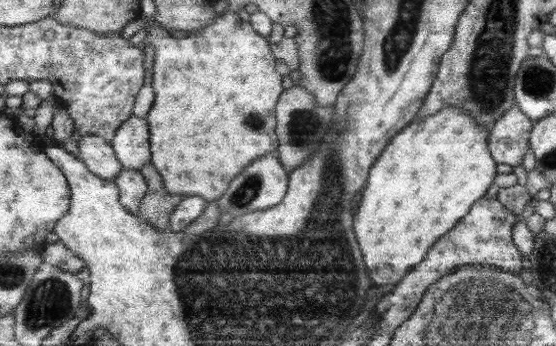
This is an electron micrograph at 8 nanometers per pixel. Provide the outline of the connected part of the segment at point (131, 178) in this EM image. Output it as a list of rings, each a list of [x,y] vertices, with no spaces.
[[[125,168],[115,182],[121,187],[122,204],[135,215],[141,216],[142,203],[150,191],[146,176],[140,170]]]

